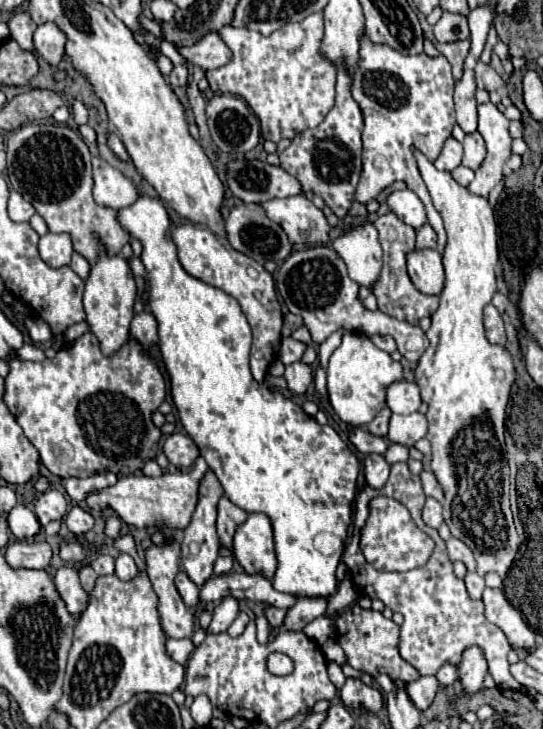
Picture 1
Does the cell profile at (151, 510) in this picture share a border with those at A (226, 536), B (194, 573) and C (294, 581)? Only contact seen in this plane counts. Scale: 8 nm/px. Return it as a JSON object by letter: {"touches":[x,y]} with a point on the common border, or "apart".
{"A":"apart","B":{"touches":[197,499]},"C":{"touches":[205,460]}}

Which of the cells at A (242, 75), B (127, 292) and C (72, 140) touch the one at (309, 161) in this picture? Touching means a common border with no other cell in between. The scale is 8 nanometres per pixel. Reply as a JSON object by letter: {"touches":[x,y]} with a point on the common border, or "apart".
{"A":{"touches":[327,113]},"B":"apart","C":"apart"}

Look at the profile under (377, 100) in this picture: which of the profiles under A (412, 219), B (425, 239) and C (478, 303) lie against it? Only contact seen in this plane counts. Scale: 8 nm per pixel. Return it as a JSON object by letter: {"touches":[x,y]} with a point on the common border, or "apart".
{"A":{"touches":[421,200]},"B":{"touches":[434,231]},"C":{"touches":[428,190]}}

